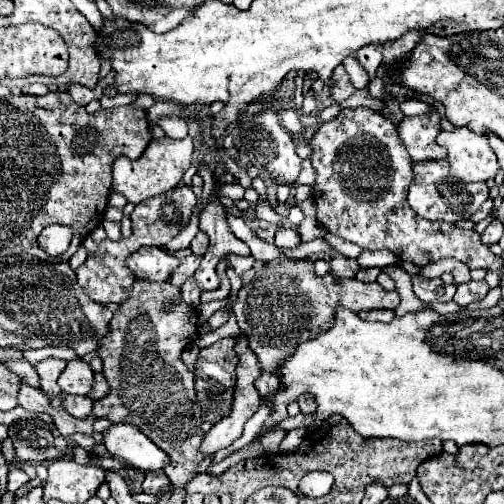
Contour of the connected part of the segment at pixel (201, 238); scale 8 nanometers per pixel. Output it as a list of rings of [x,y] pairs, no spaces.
[[[199,232],[199,234],[191,240],[191,251],[193,254],[205,254],[208,246],[207,234],[203,234],[203,232]]]

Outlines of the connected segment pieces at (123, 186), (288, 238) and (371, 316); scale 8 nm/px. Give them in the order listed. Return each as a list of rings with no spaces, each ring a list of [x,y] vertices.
[[[191,136],[183,140],[173,138],[157,138],[151,140],[145,148],[145,152],[137,160],[129,160],[127,156],[119,156],[113,162],[113,190],[121,192],[129,202],[139,204],[147,198],[153,198],[161,192],[167,192],[183,182],[183,174],[191,166],[193,156],[193,140]]]
[[[281,228],[281,230],[275,232],[275,246],[279,246],[279,248],[287,248],[287,246],[293,248],[297,244],[299,244],[299,236],[297,236],[295,230]]]
[[[369,310],[369,312],[365,312],[365,316],[363,316],[365,320],[375,320],[375,322],[391,322],[393,318],[395,318],[395,312],[393,310]]]

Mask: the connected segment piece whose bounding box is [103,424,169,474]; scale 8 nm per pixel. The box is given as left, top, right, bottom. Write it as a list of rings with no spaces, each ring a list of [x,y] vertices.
[[[113,424],[103,432],[103,444],[111,456],[121,458],[145,472],[163,472],[169,464],[167,454],[159,450],[139,428],[129,424]]]

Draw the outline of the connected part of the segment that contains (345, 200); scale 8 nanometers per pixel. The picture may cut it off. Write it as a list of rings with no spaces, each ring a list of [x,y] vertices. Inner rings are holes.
[[[345,108],[333,122],[323,122],[321,128],[315,132],[311,140],[311,162],[315,168],[315,186],[313,186],[313,202],[317,206],[317,220],[335,236],[349,240],[353,244],[359,244],[367,250],[391,250],[401,260],[409,260],[417,266],[431,264],[441,258],[455,258],[463,264],[467,264],[471,270],[485,268],[499,272],[501,270],[501,258],[493,256],[489,248],[479,240],[479,234],[475,230],[461,230],[455,224],[449,222],[431,222],[425,218],[419,218],[409,202],[407,202],[407,190],[411,184],[411,158],[399,138],[397,126],[383,118],[377,110],[371,108]]]

